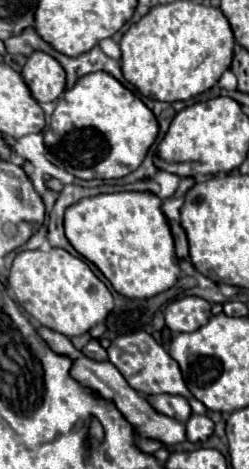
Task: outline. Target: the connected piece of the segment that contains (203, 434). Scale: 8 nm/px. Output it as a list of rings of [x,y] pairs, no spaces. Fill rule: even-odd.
[[[192,414],[186,422],[186,436],[190,442],[206,442],[214,434],[214,422],[208,416]]]

